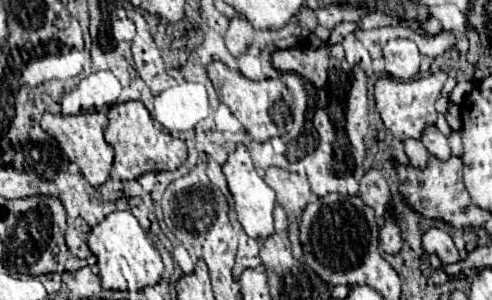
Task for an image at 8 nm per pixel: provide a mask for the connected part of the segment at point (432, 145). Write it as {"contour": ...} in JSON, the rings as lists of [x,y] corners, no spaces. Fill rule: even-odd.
{"contour":[[[430,126],[430,130],[426,130],[426,134],[422,136],[422,144],[426,146],[428,154],[436,156],[438,160],[448,160],[452,156],[446,136],[442,136],[436,126]]]}

